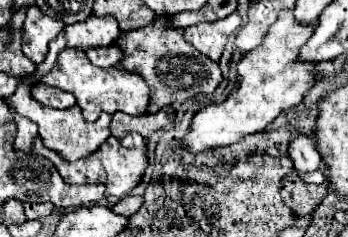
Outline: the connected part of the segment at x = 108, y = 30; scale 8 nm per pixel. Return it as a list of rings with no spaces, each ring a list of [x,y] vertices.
[[[90,16],[84,22],[66,26],[56,36],[56,40],[50,42],[50,52],[48,52],[46,60],[42,64],[38,64],[38,72],[32,74],[32,78],[26,78],[26,80],[36,82],[36,78],[44,76],[50,70],[50,66],[56,62],[58,52],[64,50],[64,48],[86,48],[88,50],[88,48],[110,46],[118,36],[120,36],[120,28],[118,28],[116,18],[108,18],[108,16],[104,16],[104,18]]]

